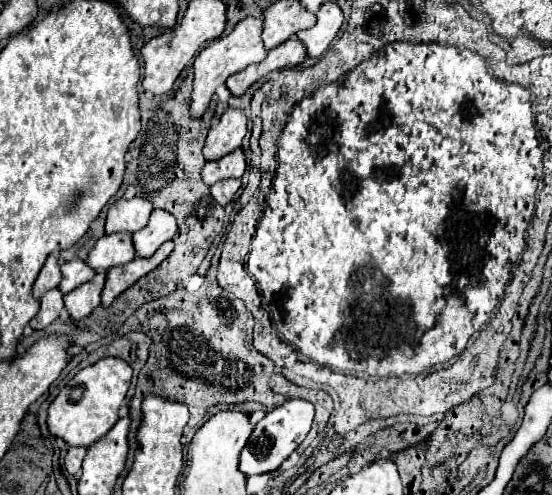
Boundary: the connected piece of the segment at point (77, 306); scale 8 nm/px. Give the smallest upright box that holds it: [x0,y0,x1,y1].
[65,272,105,320]

